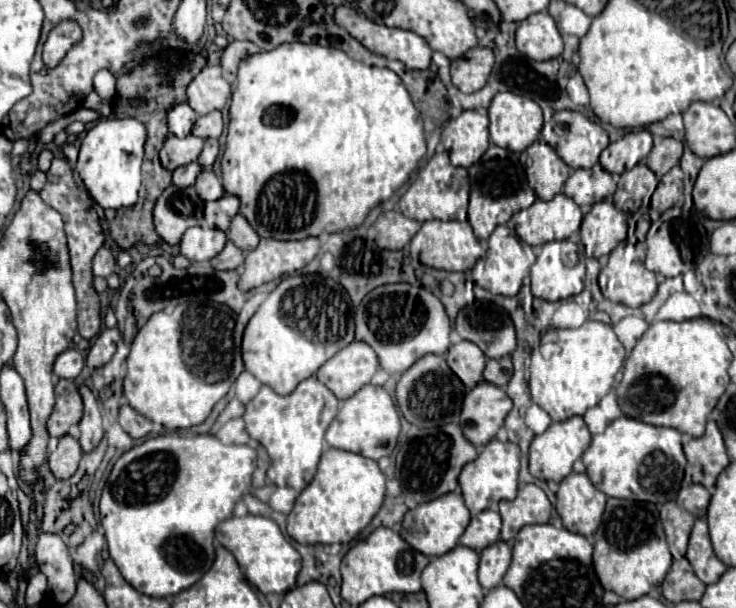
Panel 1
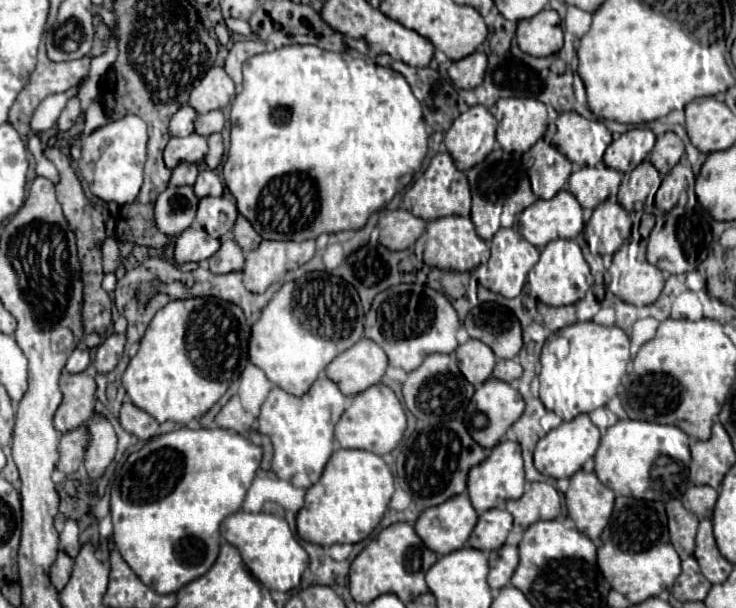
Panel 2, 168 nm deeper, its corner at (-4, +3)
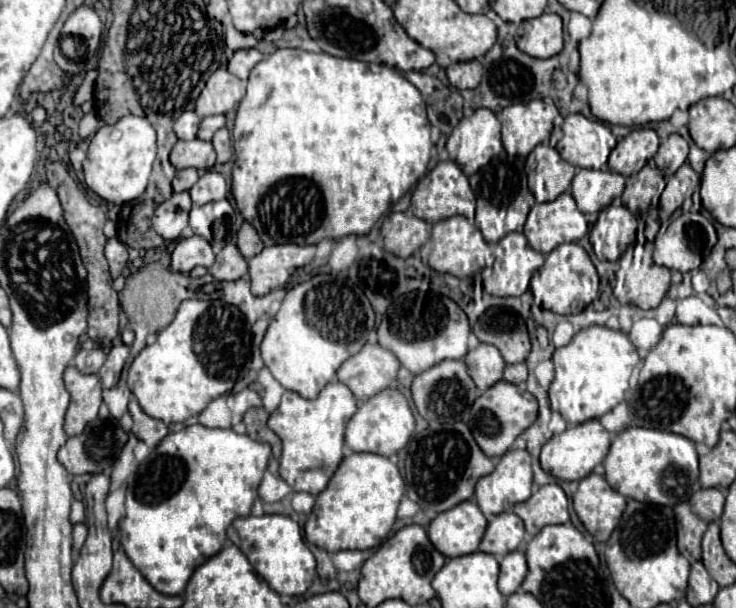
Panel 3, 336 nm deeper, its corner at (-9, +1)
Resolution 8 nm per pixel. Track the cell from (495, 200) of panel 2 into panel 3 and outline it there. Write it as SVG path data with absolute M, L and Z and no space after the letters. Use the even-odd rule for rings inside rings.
M505 155L495 157L487 167L477 171L469 177L469 183L473 187L473 193L477 195L477 213L475 223L477 229L485 235L487 243L497 243L507 233L523 231L527 216L535 203L533 193L527 189L523 165L511 163Z

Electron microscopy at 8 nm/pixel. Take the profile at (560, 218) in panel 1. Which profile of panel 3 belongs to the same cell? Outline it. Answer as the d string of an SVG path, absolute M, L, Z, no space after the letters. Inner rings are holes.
M569 193L559 195L555 201L549 203L537 203L531 207L531 213L525 223L525 237L529 245L539 251L539 253L549 253L561 243L571 243L579 241L581 237L587 235L587 219L581 211L577 211L577 205L573 203L573 197Z

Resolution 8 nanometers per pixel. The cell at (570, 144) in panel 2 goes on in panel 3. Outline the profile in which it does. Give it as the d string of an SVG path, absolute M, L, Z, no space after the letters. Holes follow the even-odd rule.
M575 113L565 117L563 121L563 139L561 139L561 157L567 163L573 163L575 167L589 167L589 169L601 169L607 163L611 150L618 140L611 130L611 126L597 119L588 119Z

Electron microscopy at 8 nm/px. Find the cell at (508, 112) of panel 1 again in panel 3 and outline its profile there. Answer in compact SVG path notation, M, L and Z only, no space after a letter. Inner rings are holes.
M547 99L505 107L499 119L503 123L501 135L507 157L527 157L535 145L549 139L555 115L557 107Z

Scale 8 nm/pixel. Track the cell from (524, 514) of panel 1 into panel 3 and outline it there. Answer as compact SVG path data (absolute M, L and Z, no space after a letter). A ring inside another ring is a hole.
M543 485L525 503L517 503L515 513L523 519L525 531L537 535L543 527L569 519L569 501L559 485Z

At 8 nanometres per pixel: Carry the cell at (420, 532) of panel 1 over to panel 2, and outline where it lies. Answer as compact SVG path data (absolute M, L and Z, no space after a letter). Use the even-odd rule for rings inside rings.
M460 493L442 505L424 509L414 529L428 549L436 555L446 555L466 545L476 519L478 515L468 495Z

